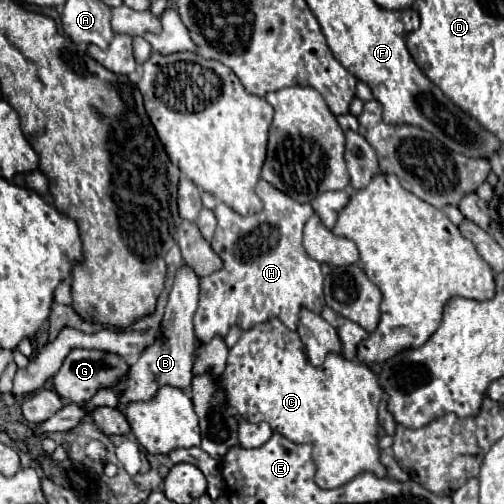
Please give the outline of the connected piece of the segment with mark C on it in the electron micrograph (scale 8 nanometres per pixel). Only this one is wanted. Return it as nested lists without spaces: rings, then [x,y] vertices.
[[[270,320],[270,322],[264,322],[264,324],[258,324],[250,330],[246,330],[240,340],[236,342],[236,346],[230,350],[228,354],[228,370],[222,372],[222,376],[218,378],[218,384],[224,388],[226,392],[226,384],[228,384],[228,392],[226,392],[226,398],[228,398],[228,406],[236,408],[238,414],[248,420],[248,422],[268,422],[272,432],[278,432],[282,436],[286,436],[288,440],[310,440],[312,444],[312,460],[316,464],[316,484],[320,488],[338,488],[346,482],[350,482],[354,476],[358,476],[360,472],[374,472],[376,476],[386,476],[386,468],[380,464],[378,460],[378,438],[376,438],[376,430],[378,430],[378,404],[382,400],[382,388],[378,386],[378,380],[376,376],[372,374],[372,370],[366,366],[366,364],[360,364],[360,362],[348,362],[344,360],[340,354],[328,354],[326,356],[326,362],[322,366],[312,366],[306,358],[306,352],[304,352],[304,344],[300,342],[300,336],[298,332],[292,332],[288,330],[280,320]]]

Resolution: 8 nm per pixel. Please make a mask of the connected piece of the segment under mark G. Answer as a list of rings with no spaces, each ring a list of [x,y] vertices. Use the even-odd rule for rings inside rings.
[[[72,350],[66,356],[62,368],[54,376],[54,390],[64,400],[70,400],[74,404],[84,404],[96,394],[96,390],[116,384],[126,372],[128,372],[128,364],[122,356],[100,352],[100,350]]]

